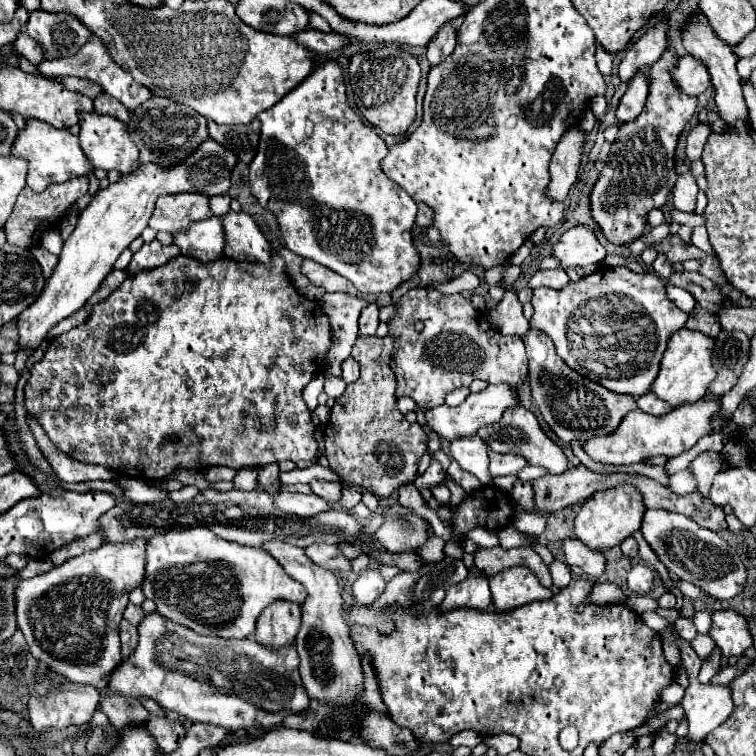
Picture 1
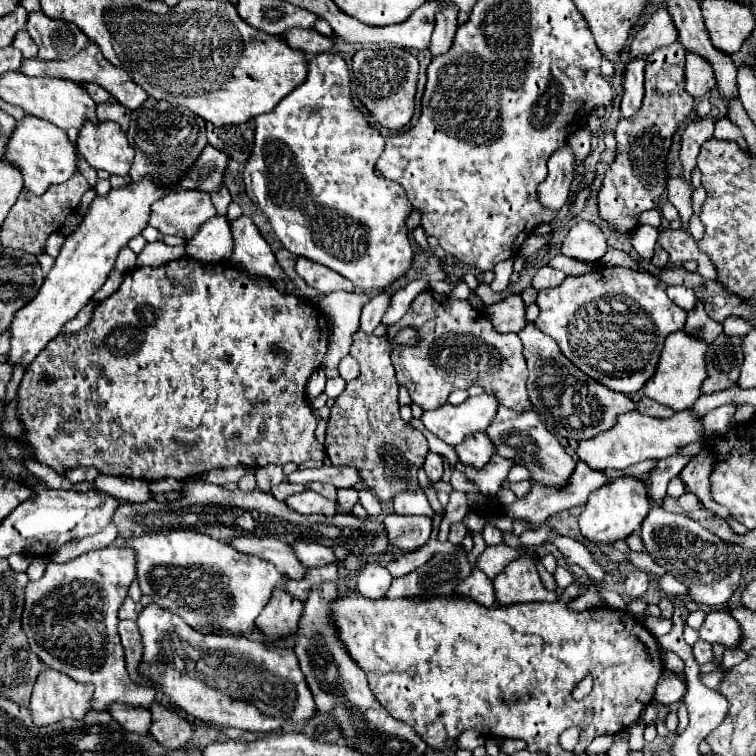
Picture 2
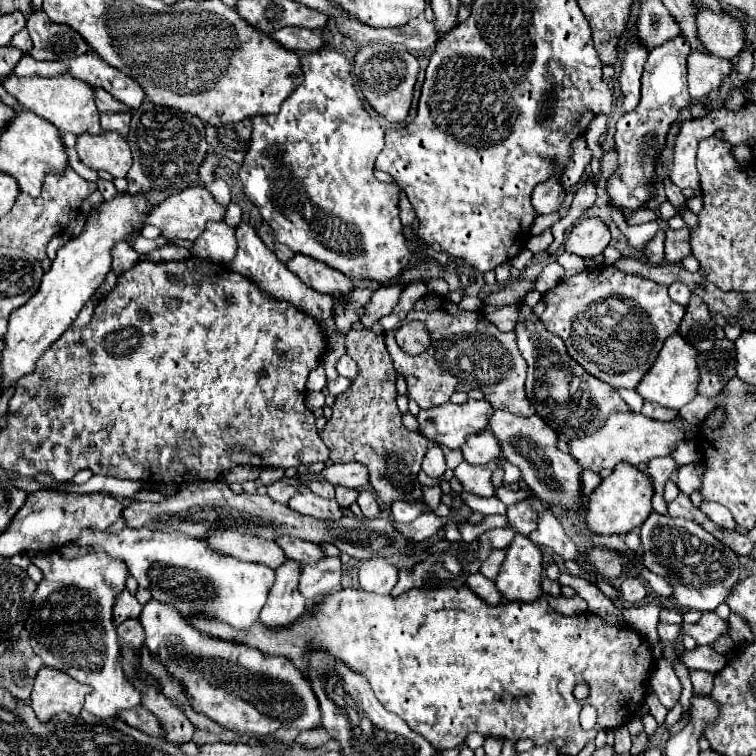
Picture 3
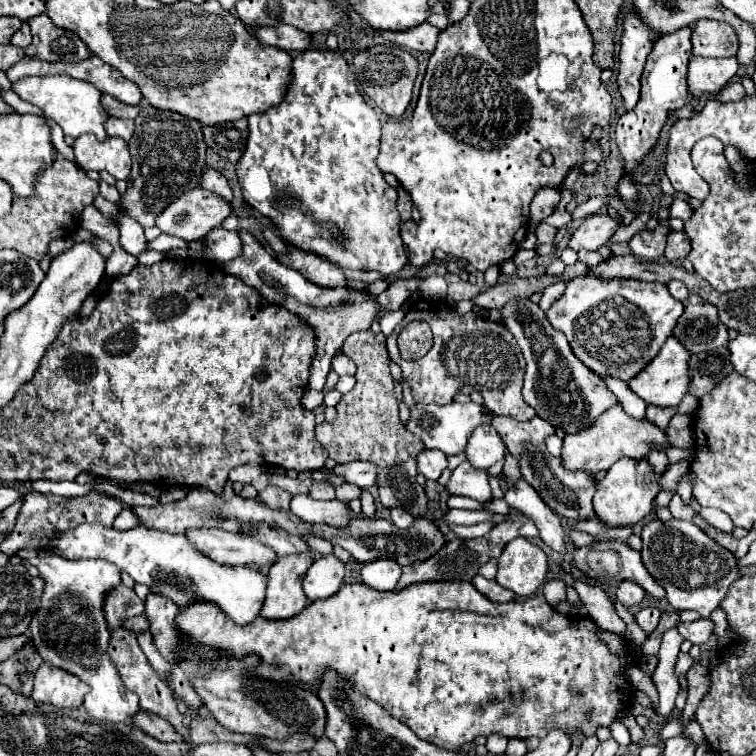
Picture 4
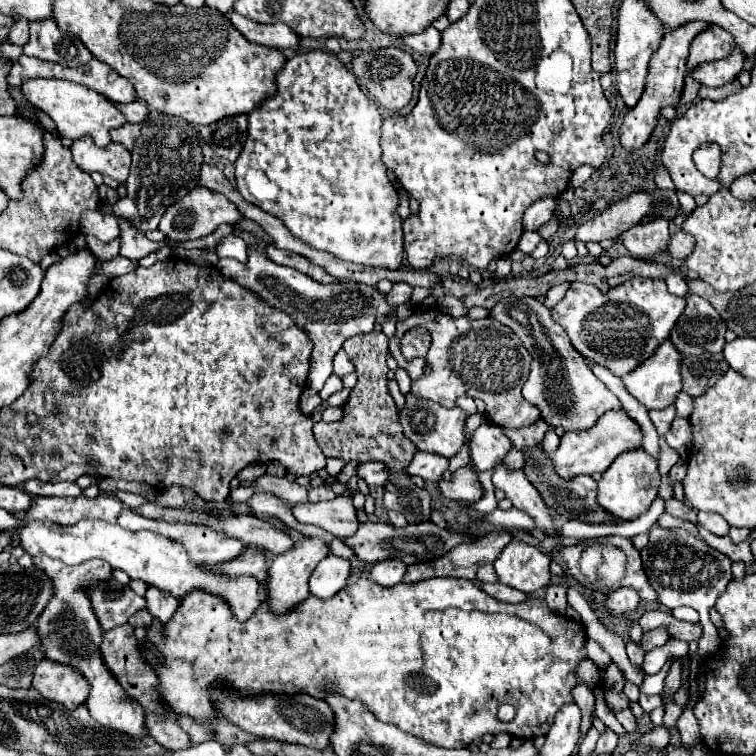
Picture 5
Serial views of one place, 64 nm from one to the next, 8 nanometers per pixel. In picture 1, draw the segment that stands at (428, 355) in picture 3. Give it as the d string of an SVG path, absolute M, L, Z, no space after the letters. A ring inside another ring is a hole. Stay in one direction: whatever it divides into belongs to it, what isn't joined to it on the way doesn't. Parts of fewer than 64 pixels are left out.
M414 288L404 294L398 302L398 316L388 322L388 332L394 336L396 344L392 350L392 370L396 376L396 396L412 396L412 400L422 408L430 410L444 404L448 392L470 386L472 380L486 380L488 384L508 384L510 388L520 388L528 376L528 360L524 354L524 342L520 336L504 336L492 330L490 322L480 320L478 312L472 308L470 300L460 294L440 294L434 288ZM416 322L424 324L424 330L418 332L414 328Z

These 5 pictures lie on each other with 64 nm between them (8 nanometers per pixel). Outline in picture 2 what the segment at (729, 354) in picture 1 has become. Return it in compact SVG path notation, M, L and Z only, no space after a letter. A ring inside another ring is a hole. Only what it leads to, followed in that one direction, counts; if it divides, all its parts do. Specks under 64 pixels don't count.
M720 334L714 342L714 350L706 356L706 380L702 384L702 394L714 394L726 390L738 382L740 374L740 340Z

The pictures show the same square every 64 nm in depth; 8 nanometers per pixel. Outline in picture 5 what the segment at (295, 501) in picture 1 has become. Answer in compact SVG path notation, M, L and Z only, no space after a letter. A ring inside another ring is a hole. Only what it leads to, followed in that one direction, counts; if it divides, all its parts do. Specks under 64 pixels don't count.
M336 496L330 502L316 502L316 504L306 502L296 506L292 512L296 520L300 520L302 524L320 526L336 538L354 536L360 524L350 496Z

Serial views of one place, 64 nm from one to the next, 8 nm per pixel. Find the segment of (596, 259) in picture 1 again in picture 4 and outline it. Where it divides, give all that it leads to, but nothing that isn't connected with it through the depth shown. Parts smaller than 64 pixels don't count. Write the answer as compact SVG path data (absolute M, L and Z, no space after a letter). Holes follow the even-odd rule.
M594 214L588 216L572 234L568 246L574 250L586 248L586 250L596 250L604 246L610 236L622 226L622 216L620 220L614 220L610 214Z

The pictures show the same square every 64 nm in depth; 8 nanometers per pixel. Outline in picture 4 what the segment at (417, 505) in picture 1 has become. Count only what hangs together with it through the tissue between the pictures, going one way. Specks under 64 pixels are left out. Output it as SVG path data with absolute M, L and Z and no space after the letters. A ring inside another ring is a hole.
M392 508L390 510L390 520L398 526L398 528L408 528L412 524L412 516L408 516L408 512L404 512L402 508Z

